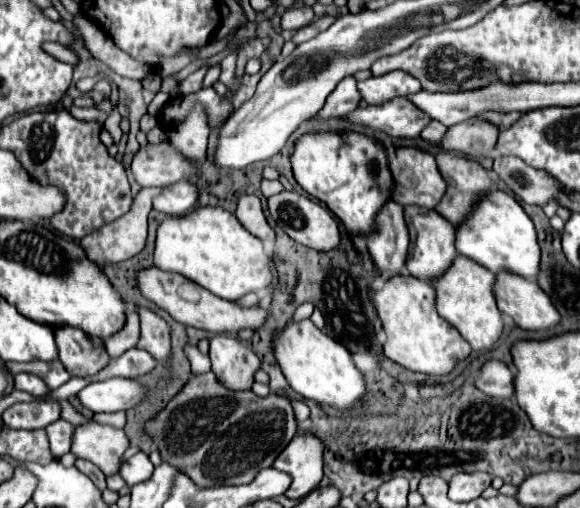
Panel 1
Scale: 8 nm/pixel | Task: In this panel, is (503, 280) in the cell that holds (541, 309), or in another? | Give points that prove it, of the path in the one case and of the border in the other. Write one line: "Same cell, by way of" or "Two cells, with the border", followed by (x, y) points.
Same cell, by way of (542, 307)

